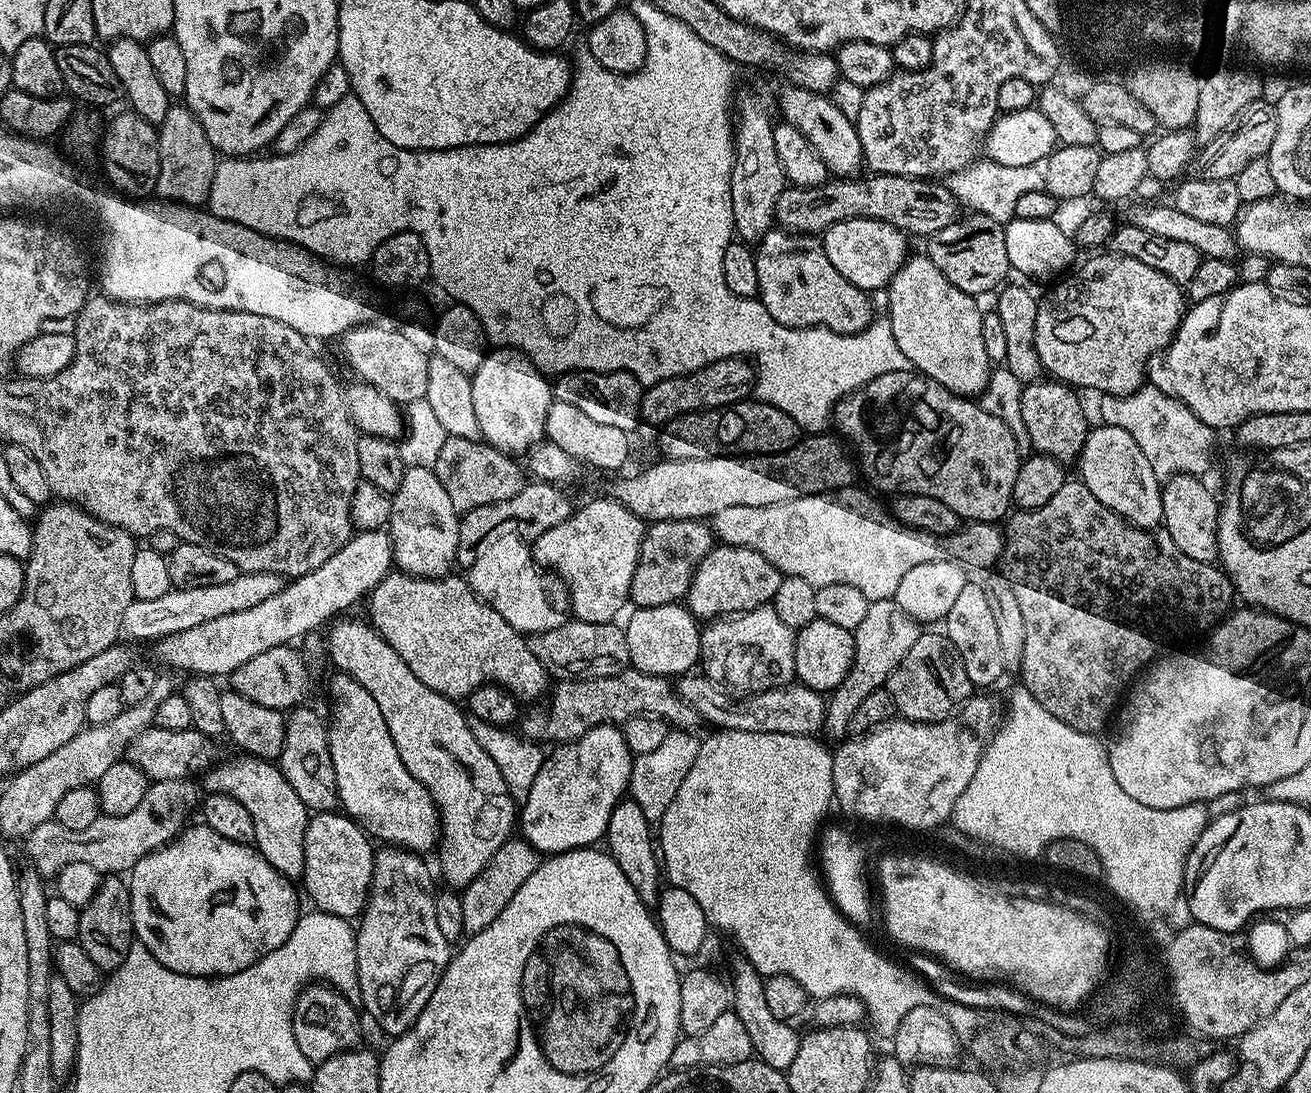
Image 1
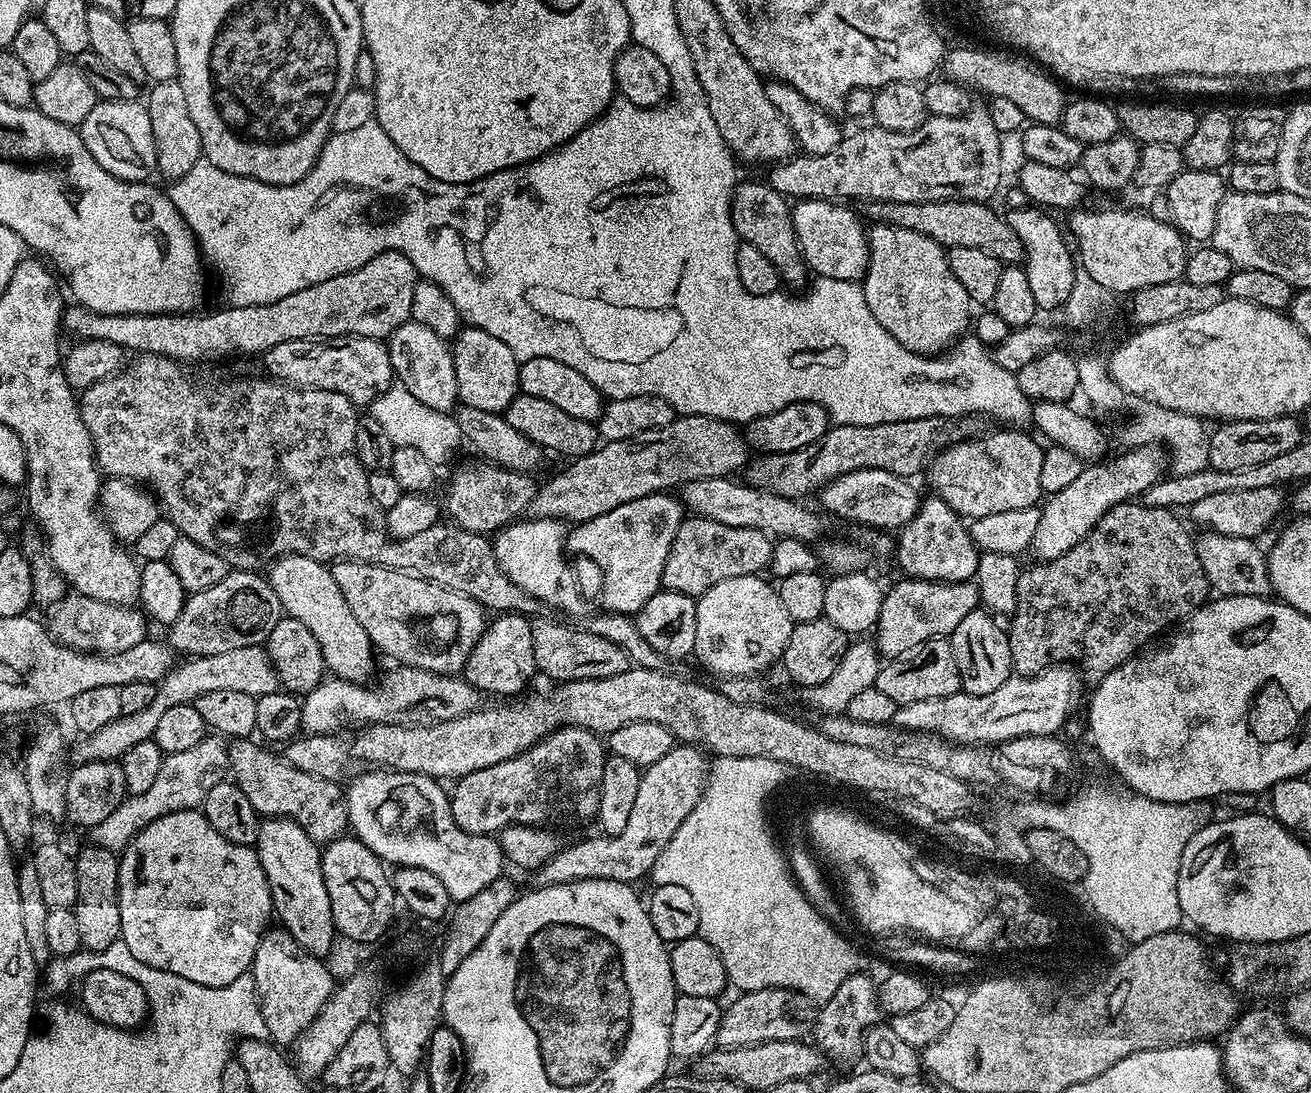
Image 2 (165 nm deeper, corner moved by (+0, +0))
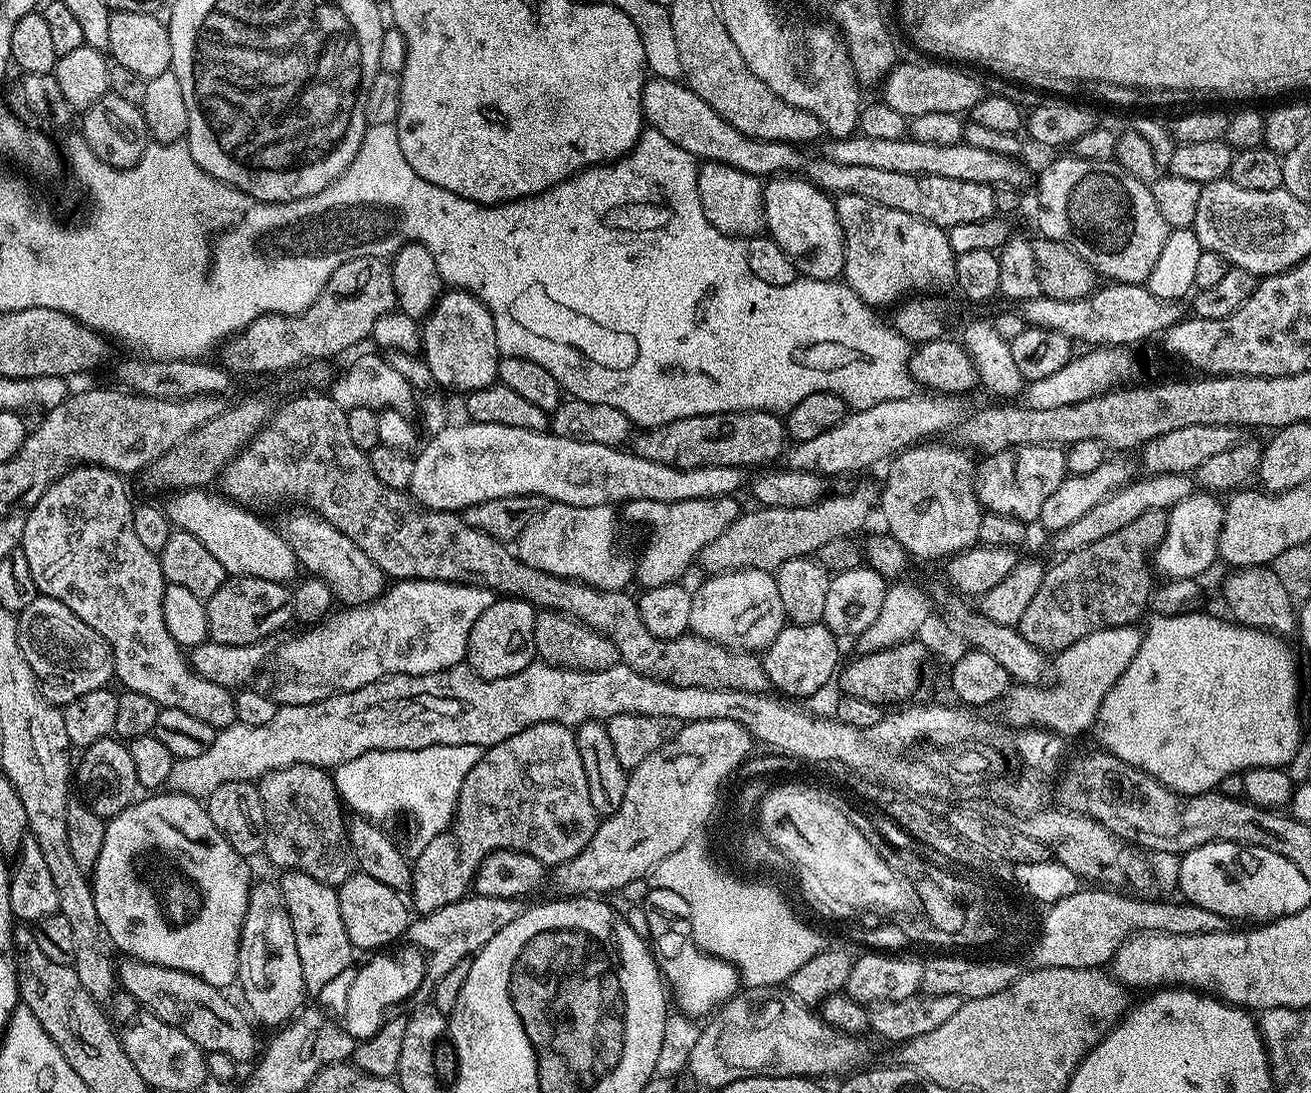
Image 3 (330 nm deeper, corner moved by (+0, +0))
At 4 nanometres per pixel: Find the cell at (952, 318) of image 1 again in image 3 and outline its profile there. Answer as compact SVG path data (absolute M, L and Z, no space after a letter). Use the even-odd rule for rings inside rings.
M839 194L835 197L834 203L836 205L836 213L838 214L838 222L842 226L842 234L844 235L844 275L842 277L843 283L849 284L854 290L854 294L858 294L858 298L862 298L865 304L869 306L877 306L876 304L891 304L895 305L897 302L900 302L905 299L906 294L911 293L913 290L911 288L916 288L919 284L944 284L953 279L956 274L956 258L957 255L952 252L952 248L950 246L950 242L948 241L948 233L943 228L939 228L936 224L932 224L929 220L923 220L922 218L918 218L914 214L906 214L906 210L890 210L890 206L882 206L878 202L870 202L870 198L858 198L858 194Z

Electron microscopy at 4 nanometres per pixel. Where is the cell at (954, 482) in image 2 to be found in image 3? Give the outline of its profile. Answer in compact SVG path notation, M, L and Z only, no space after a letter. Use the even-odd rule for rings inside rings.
M1063 447L1007 448L985 455L979 461L976 469L976 496L980 499L981 509L1013 516L1025 522L1036 522L1042 514L1046 498L1050 498L1050 494L1054 494L1054 490L1062 486L1067 475L1069 471Z

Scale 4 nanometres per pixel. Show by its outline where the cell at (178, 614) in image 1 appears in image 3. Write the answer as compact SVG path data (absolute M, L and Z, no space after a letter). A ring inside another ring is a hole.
M37 595L26 610L18 613L20 622L20 645L22 654L26 654L26 662L30 662L30 670L34 670L36 681L40 684L40 693L51 704L63 706L74 702L74 698L82 698L82 694L90 694L90 690L105 687L113 679L112 651L108 644L78 618L62 602L49 596Z

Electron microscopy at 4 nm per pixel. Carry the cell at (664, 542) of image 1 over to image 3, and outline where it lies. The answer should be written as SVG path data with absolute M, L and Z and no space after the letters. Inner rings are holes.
M864 480L857 488L852 488L849 492L840 492L837 496L825 495L814 504L798 506L797 508L760 506L755 509L757 512L745 511L722 534L718 534L718 538L714 538L714 542L710 542L710 546L702 549L698 557L699 567L704 567L705 573L708 574L737 572L743 568L775 573L776 569L782 566L782 562L790 562L790 558L795 556L812 556L819 553L820 548L826 546L826 542L834 542L834 538L855 537L856 532L863 530L864 523L871 518L872 512L874 516L877 511L880 493L881 489L877 485L875 488L870 481Z

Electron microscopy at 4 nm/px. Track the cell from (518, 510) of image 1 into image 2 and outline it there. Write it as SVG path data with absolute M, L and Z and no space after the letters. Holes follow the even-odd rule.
M680 414L658 430L646 430L646 434L634 434L634 438L610 440L601 443L595 452L575 457L565 472L550 477L545 484L543 481L537 487L530 512L533 517L542 520L562 520L572 526L585 524L598 518L598 514L606 514L606 510L614 510L614 506L622 506L622 502L634 502L634 498L642 498L655 492L667 493L696 479L731 477L739 473L749 460L748 442L737 425L709 416Z

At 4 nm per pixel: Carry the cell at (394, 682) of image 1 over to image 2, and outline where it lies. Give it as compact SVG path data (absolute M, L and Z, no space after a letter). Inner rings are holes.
M281 556L279 560L272 561L266 579L274 594L278 594L283 615L298 618L302 626L307 626L310 634L314 634L318 646L322 646L325 669L335 679L368 684L378 656L366 630L362 630L362 625L358 618L354 618L346 598L342 598L342 590L338 582L334 582L331 567L312 556Z

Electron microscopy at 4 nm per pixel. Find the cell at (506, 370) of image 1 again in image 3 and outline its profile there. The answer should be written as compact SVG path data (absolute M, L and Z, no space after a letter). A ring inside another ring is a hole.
M448 290L441 295L432 313L422 321L420 347L440 388L467 394L497 383L502 353L496 341L494 318L487 306L469 292Z

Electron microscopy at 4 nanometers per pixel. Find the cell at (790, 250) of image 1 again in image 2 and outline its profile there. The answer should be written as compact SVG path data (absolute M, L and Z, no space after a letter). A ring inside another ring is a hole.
M740 182L737 183L736 191L732 193L732 221L737 237L743 243L762 250L762 254L766 254L766 258L770 258L770 262L778 266L780 279L789 289L800 290L805 287L809 279L810 269L804 262L798 238L794 234L792 210L793 205L789 197L778 194L778 190L774 190L767 182L761 184ZM804 279L806 279L805 284Z

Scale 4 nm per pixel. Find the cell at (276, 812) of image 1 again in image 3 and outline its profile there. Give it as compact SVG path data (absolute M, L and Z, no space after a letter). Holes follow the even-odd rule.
M285 871L279 877L280 893L294 926L294 942L298 942L298 958L302 958L302 978L306 978L309 993L318 994L323 986L333 981L342 971L353 967L354 949L342 926L342 910L338 906L338 891L331 884L318 882L308 874Z

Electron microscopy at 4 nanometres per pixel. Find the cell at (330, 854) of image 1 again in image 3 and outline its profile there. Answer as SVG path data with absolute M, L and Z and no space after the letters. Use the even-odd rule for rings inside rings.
M353 871L352 876L346 878L346 882L342 882L338 886L338 906L342 910L342 926L346 926L346 934L350 938L353 949L374 948L370 950L384 950L388 948L387 944L394 943L399 936L403 937L408 931L410 908L405 897L390 886L382 886L382 882L370 878L365 872Z

